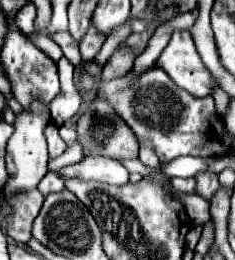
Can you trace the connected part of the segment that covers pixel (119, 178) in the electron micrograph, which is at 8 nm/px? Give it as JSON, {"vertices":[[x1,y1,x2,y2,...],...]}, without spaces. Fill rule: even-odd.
{"vertices":[[90,157,84,159,80,163,68,165,60,170,60,175,64,175,64,179,70,177,82,177,82,179,98,179,110,185,126,185,128,183,128,171,120,161,114,159,104,159,104,157]]}

